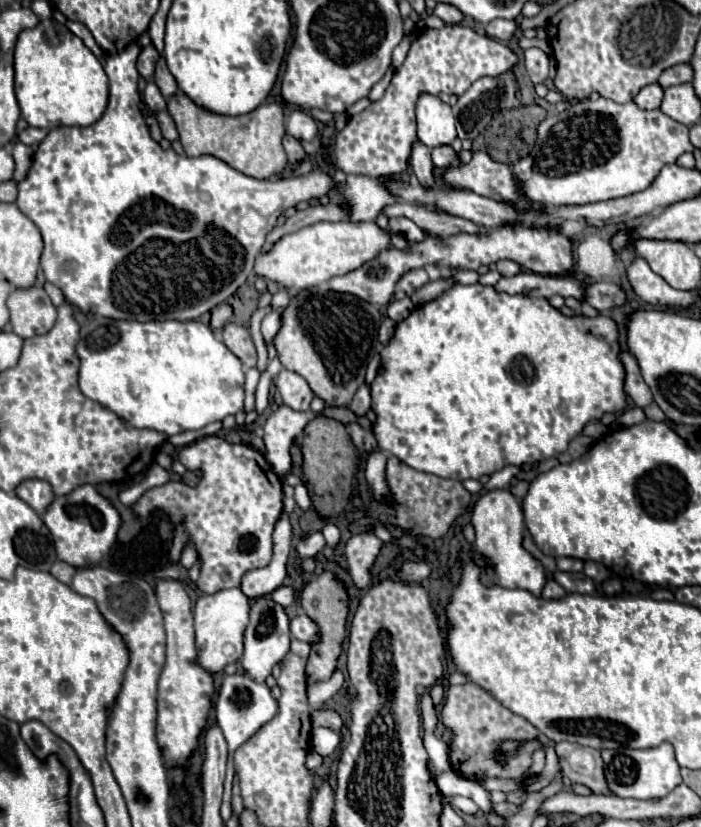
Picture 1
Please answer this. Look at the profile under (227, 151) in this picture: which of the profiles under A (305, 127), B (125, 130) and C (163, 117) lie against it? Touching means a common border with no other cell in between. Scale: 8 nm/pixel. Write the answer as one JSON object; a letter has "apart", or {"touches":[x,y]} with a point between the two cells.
{"A":{"touches":[285,124]},"B":{"touches":[232,167]},"C":{"touches":[174,122]}}

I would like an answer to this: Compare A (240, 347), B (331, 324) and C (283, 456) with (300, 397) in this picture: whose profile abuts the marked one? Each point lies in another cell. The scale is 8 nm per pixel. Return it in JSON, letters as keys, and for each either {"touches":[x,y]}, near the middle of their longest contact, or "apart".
{"A":"apart","B":{"touches":[302,377]},"C":{"touches":[293,409]}}

